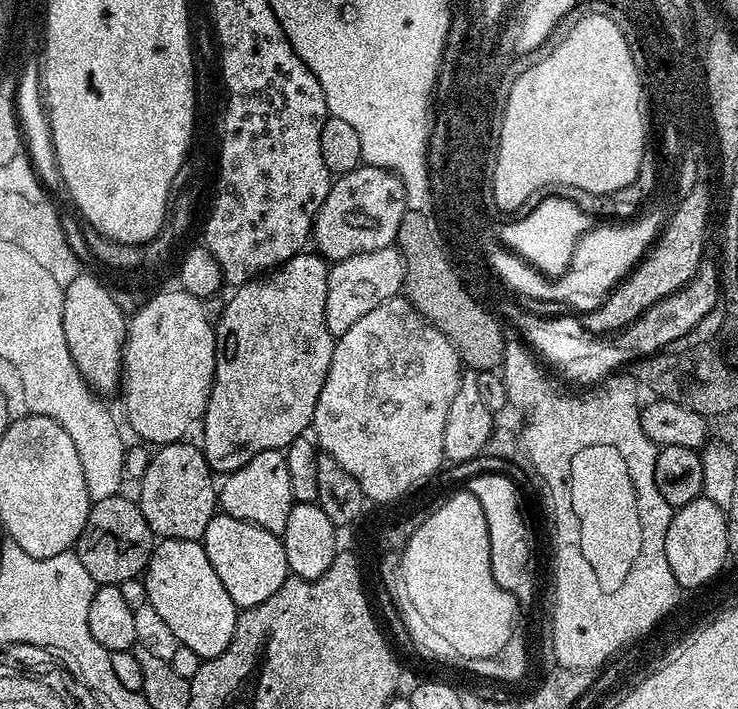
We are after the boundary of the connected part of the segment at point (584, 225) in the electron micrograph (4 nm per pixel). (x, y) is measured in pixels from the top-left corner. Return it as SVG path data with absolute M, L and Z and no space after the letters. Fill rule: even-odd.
M545 197L535 206L540 209L540 216L536 220L527 220L525 215L511 220L503 237L511 251L524 258L539 272L555 278L567 270L574 246L588 229L588 217L578 206L558 197Z

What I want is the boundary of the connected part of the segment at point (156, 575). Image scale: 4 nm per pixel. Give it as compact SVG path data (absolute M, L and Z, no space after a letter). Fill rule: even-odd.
M161 539L152 549L148 566L142 573L143 580L149 606L168 627L179 647L194 650L194 654L205 661L230 646L238 609L230 594L226 594L226 586L222 586L214 566L210 566L201 541Z

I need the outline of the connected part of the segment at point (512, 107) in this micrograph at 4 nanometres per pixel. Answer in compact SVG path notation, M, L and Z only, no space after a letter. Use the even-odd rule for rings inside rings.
M602 14L596 16L584 16L564 36L564 41L553 50L549 56L541 58L537 64L532 64L523 69L520 76L514 81L509 92L508 101L505 104L504 117L501 122L500 148L497 150L497 164L493 172L493 179L496 182L494 198L508 214L515 213L515 208L520 208L532 195L543 193L546 186L561 183L567 186L578 186L579 189L593 191L594 194L608 195L609 192L622 190L622 186L630 186L634 178L638 178L638 170L642 166L642 158L646 154L644 148L644 108L645 101L641 93L641 77L639 70L631 57L631 50L628 48L628 39Z

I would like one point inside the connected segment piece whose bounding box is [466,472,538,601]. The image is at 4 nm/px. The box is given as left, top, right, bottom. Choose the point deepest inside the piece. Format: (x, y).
(507, 527)

